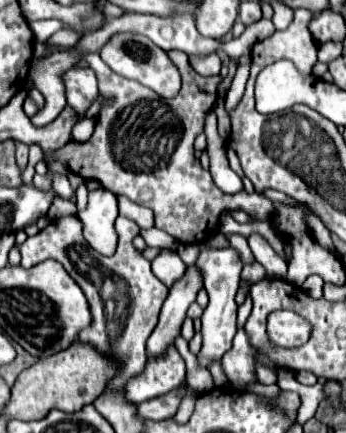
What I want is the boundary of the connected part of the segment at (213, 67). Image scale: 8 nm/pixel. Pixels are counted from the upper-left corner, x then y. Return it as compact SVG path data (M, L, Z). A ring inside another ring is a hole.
M217 53L213 55L207 55L205 59L189 59L193 69L199 73L199 75L219 75L219 69L221 69L221 59L217 57Z

